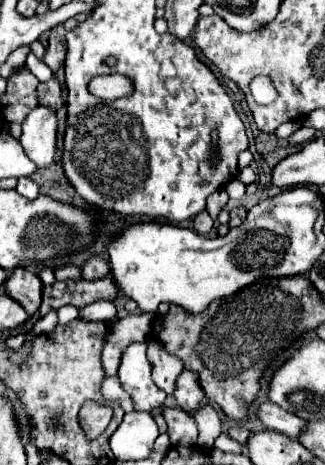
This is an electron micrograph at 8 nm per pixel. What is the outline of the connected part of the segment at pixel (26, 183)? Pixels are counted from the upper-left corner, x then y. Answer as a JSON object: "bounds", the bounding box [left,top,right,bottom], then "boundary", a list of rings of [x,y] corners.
{"bounds":[16,178,40,198],"boundary":[[[20,178],[16,190],[26,198],[36,198],[40,194],[40,186],[32,178]]]}

